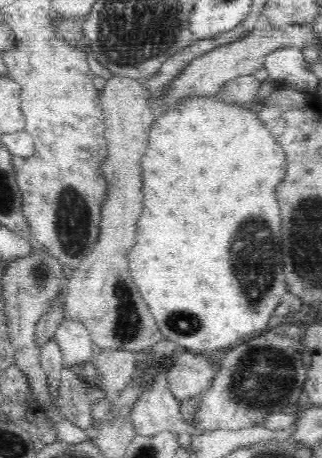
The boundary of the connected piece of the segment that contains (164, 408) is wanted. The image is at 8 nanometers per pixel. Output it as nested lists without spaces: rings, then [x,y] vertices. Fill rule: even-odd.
[[[166,373],[153,381],[130,411],[136,436],[154,437],[163,431],[188,434],[189,429],[193,429],[179,412],[179,401],[168,388]]]

